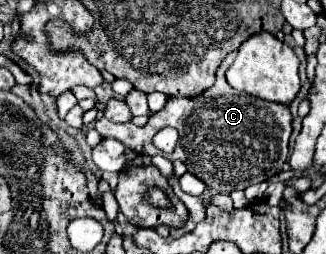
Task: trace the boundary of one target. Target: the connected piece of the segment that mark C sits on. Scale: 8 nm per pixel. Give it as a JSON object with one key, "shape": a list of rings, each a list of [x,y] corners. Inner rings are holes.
{"shape":[[[229,52],[217,70],[215,84],[193,98],[169,98],[165,108],[149,118],[149,122],[141,128],[133,122],[129,124],[113,124],[107,118],[95,120],[95,130],[101,138],[115,138],[127,150],[135,154],[155,156],[161,150],[153,146],[153,136],[165,128],[173,126],[179,130],[179,142],[171,156],[171,162],[185,162],[187,170],[203,180],[207,186],[221,194],[229,194],[233,190],[245,190],[251,184],[265,182],[273,174],[281,172],[281,166],[287,162],[287,144],[291,136],[291,112],[287,104],[267,102],[245,92],[233,90],[225,80],[225,70],[233,64],[237,52]]]}

